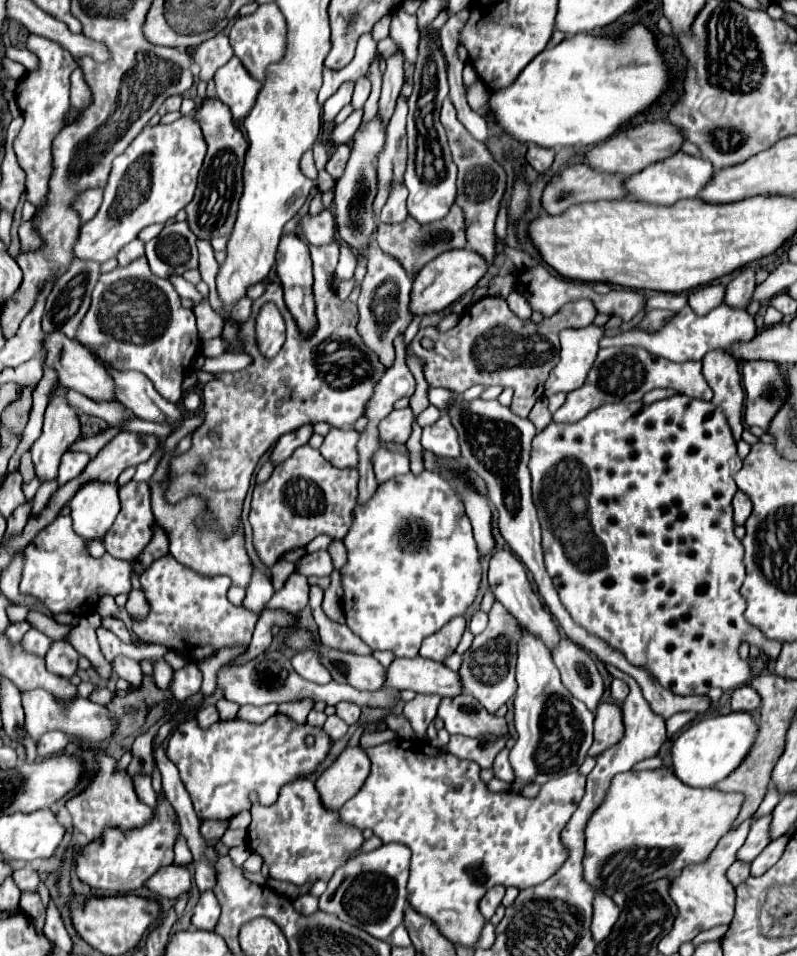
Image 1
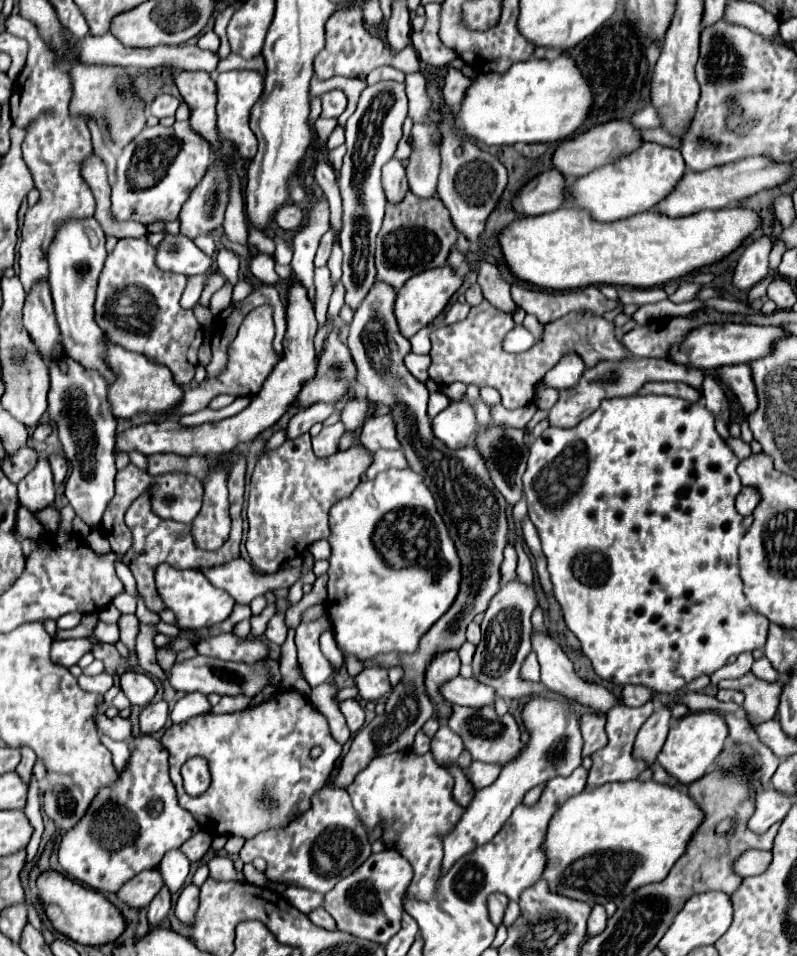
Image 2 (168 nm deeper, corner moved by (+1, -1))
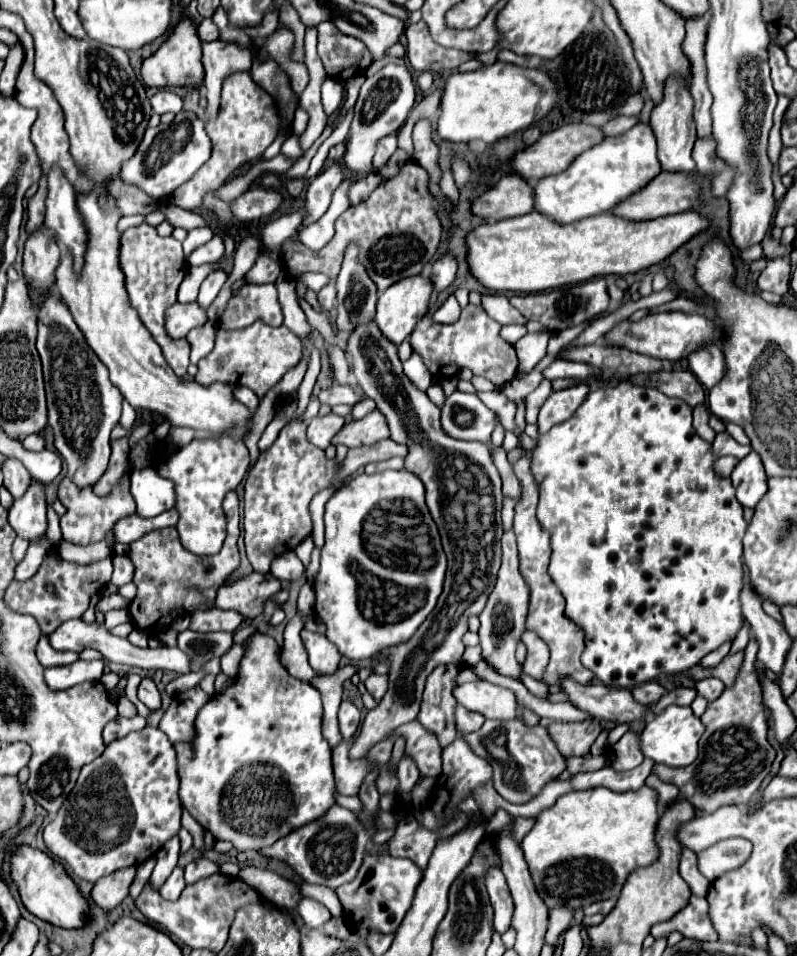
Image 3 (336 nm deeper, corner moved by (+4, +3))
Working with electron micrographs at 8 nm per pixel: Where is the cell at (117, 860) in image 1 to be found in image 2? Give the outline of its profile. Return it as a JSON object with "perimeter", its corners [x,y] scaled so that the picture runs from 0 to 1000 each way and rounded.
{"perimeter":[[[188,768],[171,770],[161,774],[161,782],[161,801],[148,808],[146,818],[123,826],[108,851],[78,872],[73,885],[73,902],[83,910],[83,914],[95,923],[125,933],[146,933],[146,929],[151,929],[156,921],[176,914],[178,910],[193,910],[211,889],[226,887],[243,870],[251,868],[246,856],[223,841],[221,826],[211,810],[211,785],[201,778],[201,774],[191,772]]]}

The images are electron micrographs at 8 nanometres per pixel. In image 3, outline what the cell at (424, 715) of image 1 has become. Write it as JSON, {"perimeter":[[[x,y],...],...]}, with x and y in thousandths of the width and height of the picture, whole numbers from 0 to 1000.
{"perimeter":[[[506,789],[506,793],[503,793],[498,810],[501,810],[501,818],[503,818],[506,828],[513,828],[521,822],[521,818],[526,816],[526,812],[528,812],[526,805],[523,805],[523,799],[518,799],[516,791],[511,791],[511,789]]]}

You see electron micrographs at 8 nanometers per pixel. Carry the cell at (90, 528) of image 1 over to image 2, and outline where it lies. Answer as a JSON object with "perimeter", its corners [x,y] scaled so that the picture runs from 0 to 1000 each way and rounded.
{"perimeter":[[[80,368],[80,383],[83,383],[83,387],[78,387],[75,385],[75,381],[73,381],[73,377],[63,377],[60,379],[60,385],[63,385],[63,410],[60,410],[60,433],[63,433],[63,439],[65,439],[65,444],[70,444],[70,450],[73,450],[73,460],[75,460],[75,464],[78,464],[78,469],[80,469],[80,477],[83,477],[83,483],[88,485],[88,500],[83,500],[83,521],[85,521],[85,525],[88,525],[88,529],[93,531],[93,536],[95,536],[95,540],[100,540],[110,550],[115,550],[115,548],[125,548],[128,546],[128,540],[130,540],[130,533],[133,533],[133,529],[136,529],[136,523],[141,523],[141,515],[143,515],[143,500],[146,500],[146,485],[143,485],[143,467],[146,467],[146,452],[148,452],[148,439],[146,439],[146,435],[141,433],[141,425],[136,423],[138,418],[136,418],[136,400],[130,397],[130,393],[128,391],[123,391],[120,387],[108,387],[103,381],[98,381],[95,377],[90,377],[83,368]]]}

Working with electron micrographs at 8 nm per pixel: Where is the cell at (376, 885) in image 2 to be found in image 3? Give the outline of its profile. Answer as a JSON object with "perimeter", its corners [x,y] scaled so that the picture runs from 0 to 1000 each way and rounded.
{"perimeter":[[[460,891],[448,916],[440,923],[428,925],[420,935],[430,948],[430,958],[440,975],[460,981],[463,975],[491,977],[501,971],[503,962],[516,950],[516,941],[526,923],[528,910],[516,900],[496,897],[486,891]]]}

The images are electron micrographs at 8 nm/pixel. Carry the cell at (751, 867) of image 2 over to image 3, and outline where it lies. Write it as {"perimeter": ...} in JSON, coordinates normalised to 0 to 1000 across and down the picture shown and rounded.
{"perimeter":[[[915,877],[877,891],[877,908],[882,916],[895,923],[900,921],[900,916],[907,916],[910,912],[917,912],[920,908],[935,904],[935,900],[940,900],[940,891],[945,891],[945,883],[940,883],[940,879]]]}

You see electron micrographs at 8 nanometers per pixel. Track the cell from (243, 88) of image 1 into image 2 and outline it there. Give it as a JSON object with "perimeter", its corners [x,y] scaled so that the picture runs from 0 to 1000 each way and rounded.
{"perimeter":[[[291,73],[291,75],[279,75],[271,82],[274,90],[274,136],[281,140],[289,149],[294,149],[296,159],[306,167],[316,167],[321,161],[321,142],[311,132],[314,126],[314,115],[316,111],[326,105],[329,94],[331,94],[331,82],[319,75],[319,73]]]}

